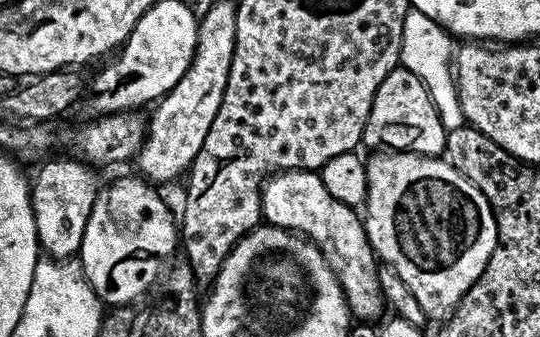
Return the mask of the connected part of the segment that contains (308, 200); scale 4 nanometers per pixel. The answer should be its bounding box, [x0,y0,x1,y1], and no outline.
[262,170,384,320]

